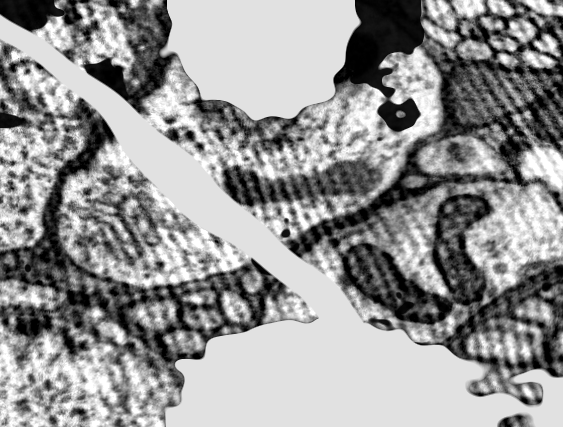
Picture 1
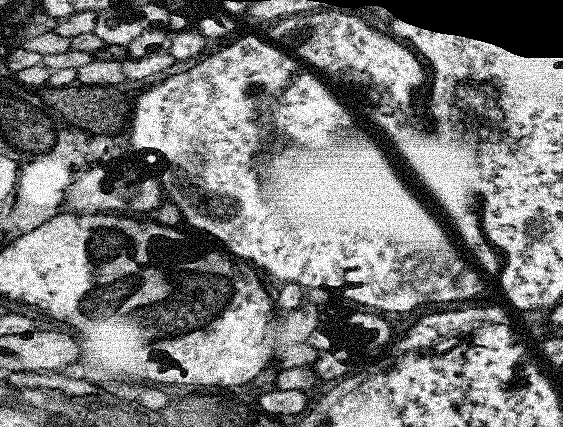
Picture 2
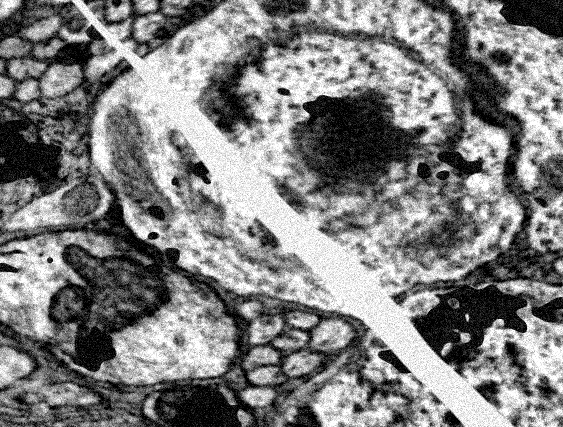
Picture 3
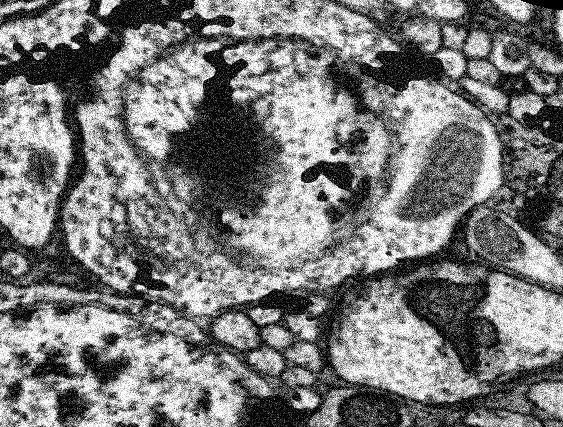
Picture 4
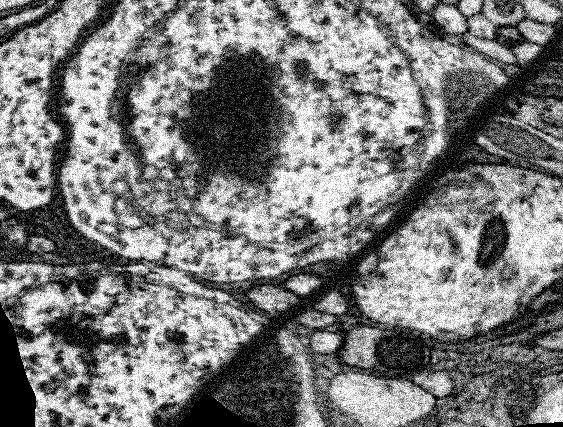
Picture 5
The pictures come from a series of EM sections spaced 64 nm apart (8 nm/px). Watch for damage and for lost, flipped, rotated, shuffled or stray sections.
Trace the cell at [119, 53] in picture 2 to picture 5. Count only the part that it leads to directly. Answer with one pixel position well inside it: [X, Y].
[507, 37]

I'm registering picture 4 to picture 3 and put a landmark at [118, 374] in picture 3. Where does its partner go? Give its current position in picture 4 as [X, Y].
[434, 389]

